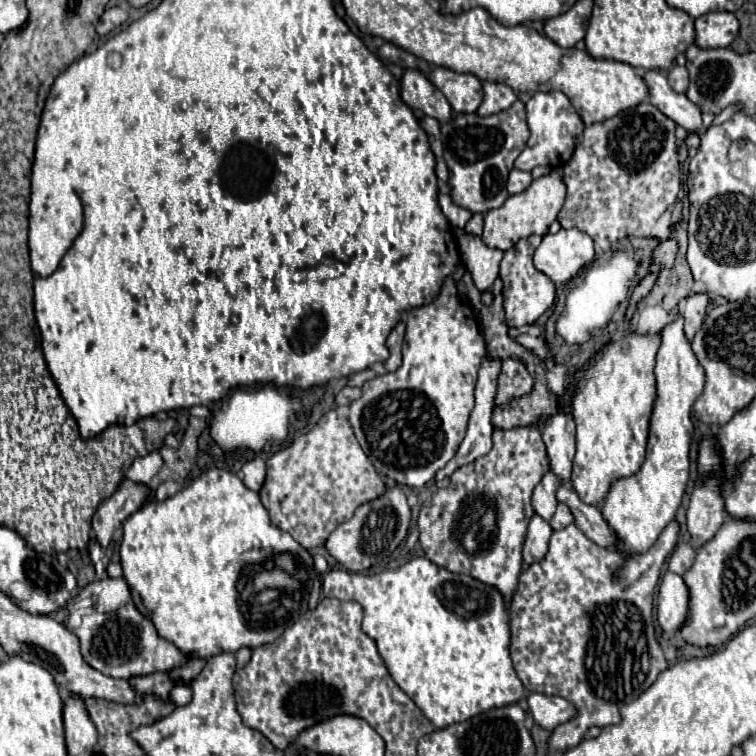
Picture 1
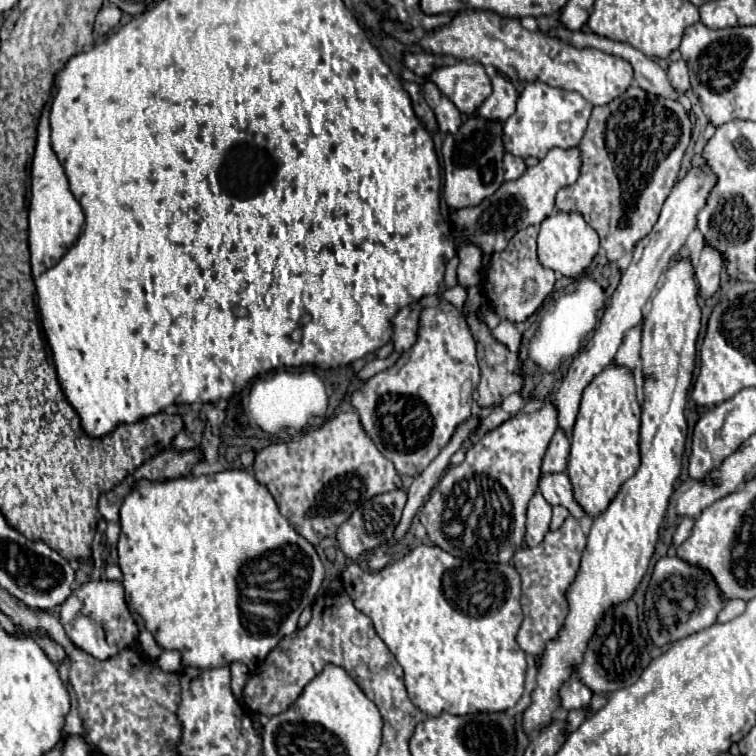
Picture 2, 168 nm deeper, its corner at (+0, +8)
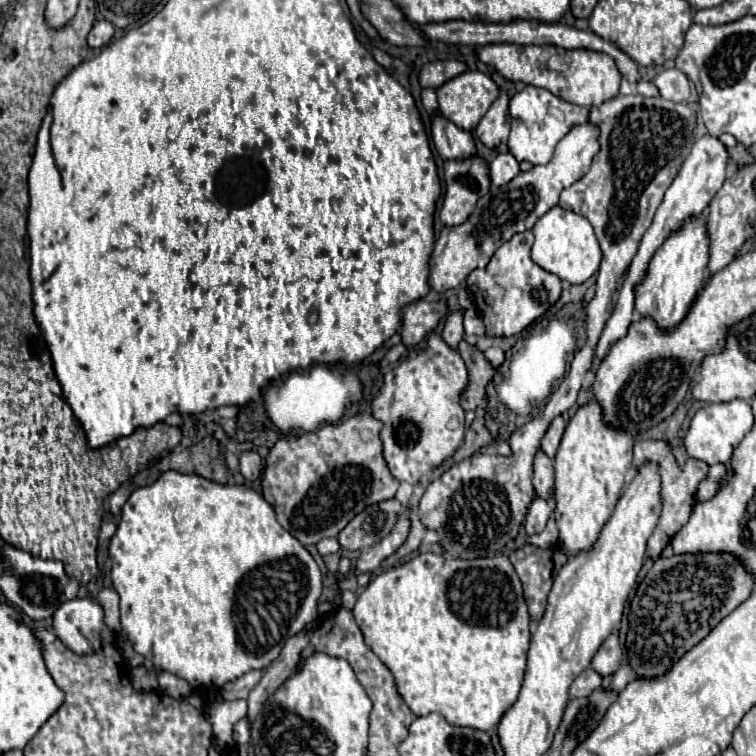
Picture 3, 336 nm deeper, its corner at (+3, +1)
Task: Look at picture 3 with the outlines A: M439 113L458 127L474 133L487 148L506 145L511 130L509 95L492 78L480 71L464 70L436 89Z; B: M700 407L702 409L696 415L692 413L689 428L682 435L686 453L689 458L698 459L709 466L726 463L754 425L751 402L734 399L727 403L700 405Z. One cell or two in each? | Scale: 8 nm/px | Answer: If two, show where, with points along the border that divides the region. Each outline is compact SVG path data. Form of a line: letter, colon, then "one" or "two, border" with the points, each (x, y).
A: two, border (500, 89), (486, 112), (477, 122), (477, 125), (472, 130), (473, 132)
B: one

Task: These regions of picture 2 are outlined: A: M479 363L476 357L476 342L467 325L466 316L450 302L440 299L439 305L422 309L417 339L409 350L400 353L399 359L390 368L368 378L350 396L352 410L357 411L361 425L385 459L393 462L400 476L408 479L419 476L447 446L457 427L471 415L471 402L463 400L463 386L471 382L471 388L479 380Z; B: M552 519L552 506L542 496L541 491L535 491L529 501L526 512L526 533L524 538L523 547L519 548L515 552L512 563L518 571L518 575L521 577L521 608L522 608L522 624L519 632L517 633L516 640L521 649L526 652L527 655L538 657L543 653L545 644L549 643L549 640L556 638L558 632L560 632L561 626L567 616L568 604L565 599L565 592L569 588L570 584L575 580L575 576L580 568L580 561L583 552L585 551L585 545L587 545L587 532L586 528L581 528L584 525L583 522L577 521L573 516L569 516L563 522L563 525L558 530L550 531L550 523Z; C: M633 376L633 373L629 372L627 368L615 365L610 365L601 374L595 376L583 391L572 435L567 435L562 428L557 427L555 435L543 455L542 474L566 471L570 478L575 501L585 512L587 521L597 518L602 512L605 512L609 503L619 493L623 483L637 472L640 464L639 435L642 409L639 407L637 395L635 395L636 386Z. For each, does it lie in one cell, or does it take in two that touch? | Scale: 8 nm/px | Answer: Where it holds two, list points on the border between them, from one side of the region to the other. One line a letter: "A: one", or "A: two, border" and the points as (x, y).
A: one
B: two, border (549, 531), (536, 545), (524, 545)
C: two, border (570, 435), (568, 453), (566, 470)

